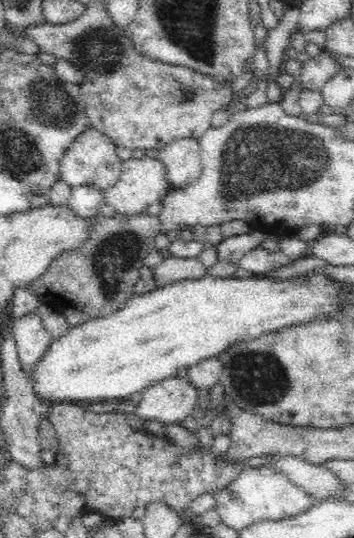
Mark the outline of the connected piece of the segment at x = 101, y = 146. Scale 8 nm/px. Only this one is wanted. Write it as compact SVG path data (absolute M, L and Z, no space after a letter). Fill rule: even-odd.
M90 126L87 127L62 156L59 165L59 180L71 188L88 186L105 192L118 183L120 176L122 176L122 164L124 162L117 154L118 148L104 133Z

